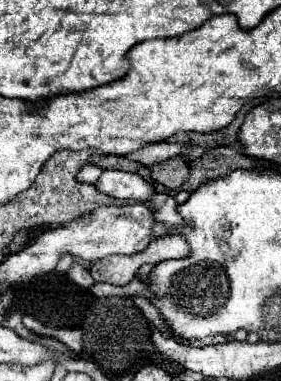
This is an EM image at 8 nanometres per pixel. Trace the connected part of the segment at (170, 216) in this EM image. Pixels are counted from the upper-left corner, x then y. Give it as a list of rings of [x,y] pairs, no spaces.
[[[169,197],[167,203],[165,203],[161,209],[155,211],[155,219],[161,221],[161,223],[165,223],[169,229],[173,229],[175,225],[183,225],[183,217],[179,215],[177,205],[179,205],[179,203],[177,203],[173,197]]]

